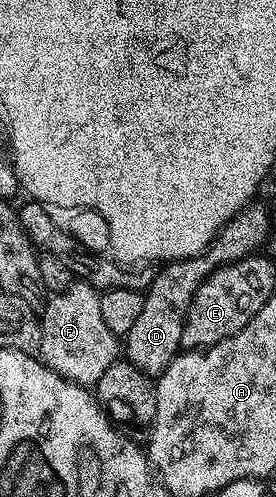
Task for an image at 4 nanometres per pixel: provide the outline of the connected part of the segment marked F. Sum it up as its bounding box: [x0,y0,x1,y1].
[39,280,119,388]

